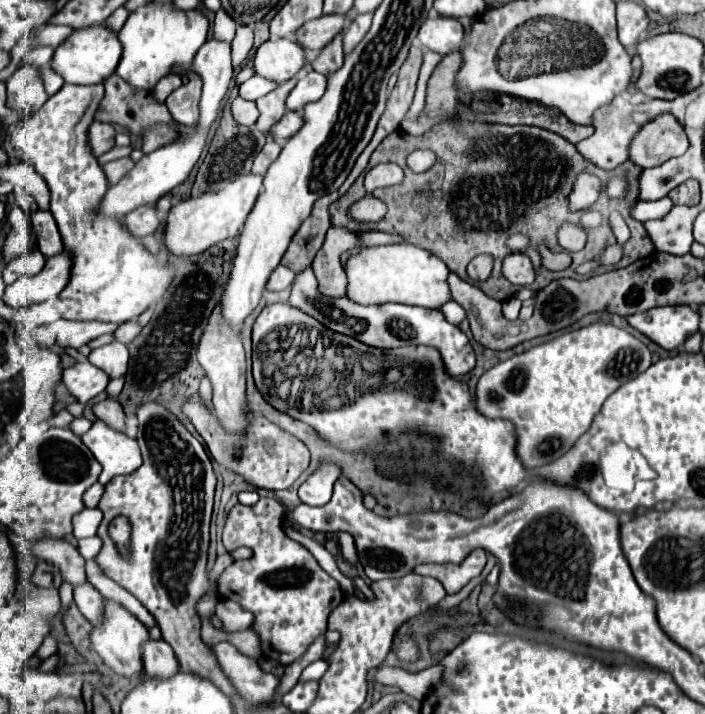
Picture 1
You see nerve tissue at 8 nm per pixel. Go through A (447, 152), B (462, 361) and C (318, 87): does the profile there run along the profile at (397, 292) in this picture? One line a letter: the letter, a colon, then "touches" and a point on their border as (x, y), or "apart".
A: touches (432, 253)
B: touches (410, 305)
C: apart

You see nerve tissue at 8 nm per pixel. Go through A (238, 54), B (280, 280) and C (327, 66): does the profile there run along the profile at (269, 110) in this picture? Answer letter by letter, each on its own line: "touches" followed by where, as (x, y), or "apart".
A: apart
B: apart
C: apart

